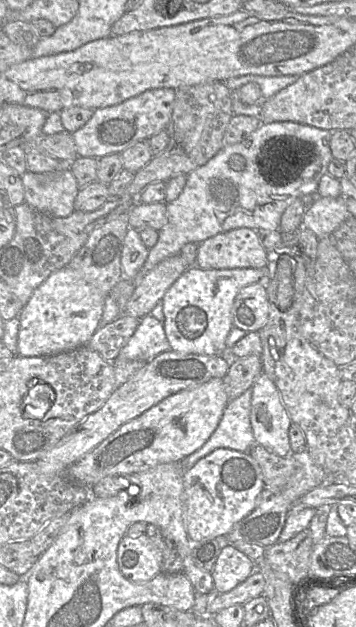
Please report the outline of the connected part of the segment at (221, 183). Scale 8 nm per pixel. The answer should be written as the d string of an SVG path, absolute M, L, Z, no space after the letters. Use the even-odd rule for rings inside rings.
M291 121L261 123L243 141L224 145L211 159L187 175L180 195L166 203L167 223L158 230L157 243L149 249L140 276L163 259L180 253L188 242L201 243L207 238L236 228L279 230L281 216L293 200L317 193L321 177L333 159L330 138L333 131Z

